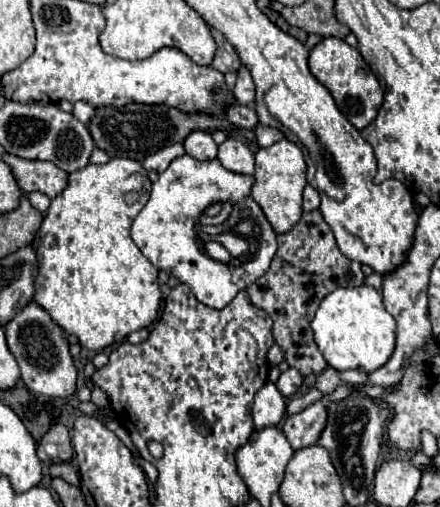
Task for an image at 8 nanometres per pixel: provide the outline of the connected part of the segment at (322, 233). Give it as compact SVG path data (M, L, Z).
M319 210L303 212L301 220L285 234L277 234L279 248L273 256L271 268L257 282L253 282L247 292L251 302L269 312L273 318L275 342L283 348L289 366L297 368L303 376L321 374L327 368L311 330L311 320L321 300L339 286L363 286L365 274L359 262L343 256L335 244L333 232L323 220Z

